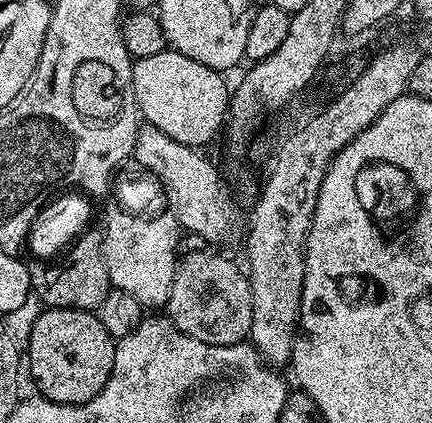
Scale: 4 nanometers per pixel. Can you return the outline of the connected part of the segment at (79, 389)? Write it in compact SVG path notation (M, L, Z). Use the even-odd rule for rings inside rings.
M48 307L37 317L33 333L25 345L25 355L31 358L31 375L39 386L38 394L58 403L84 403L109 381L113 369L116 340L106 332L95 311Z

